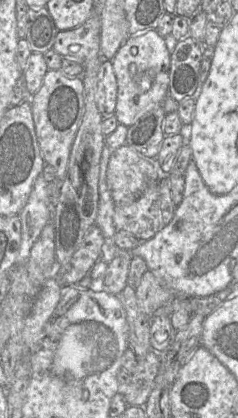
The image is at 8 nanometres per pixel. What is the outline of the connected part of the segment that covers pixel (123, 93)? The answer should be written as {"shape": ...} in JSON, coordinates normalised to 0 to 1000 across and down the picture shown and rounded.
{"shape":[[[651,69],[550,81],[513,105],[466,144],[492,191],[483,280],[500,297],[546,304],[626,249],[685,249],[706,230],[714,134],[689,89]]]}

